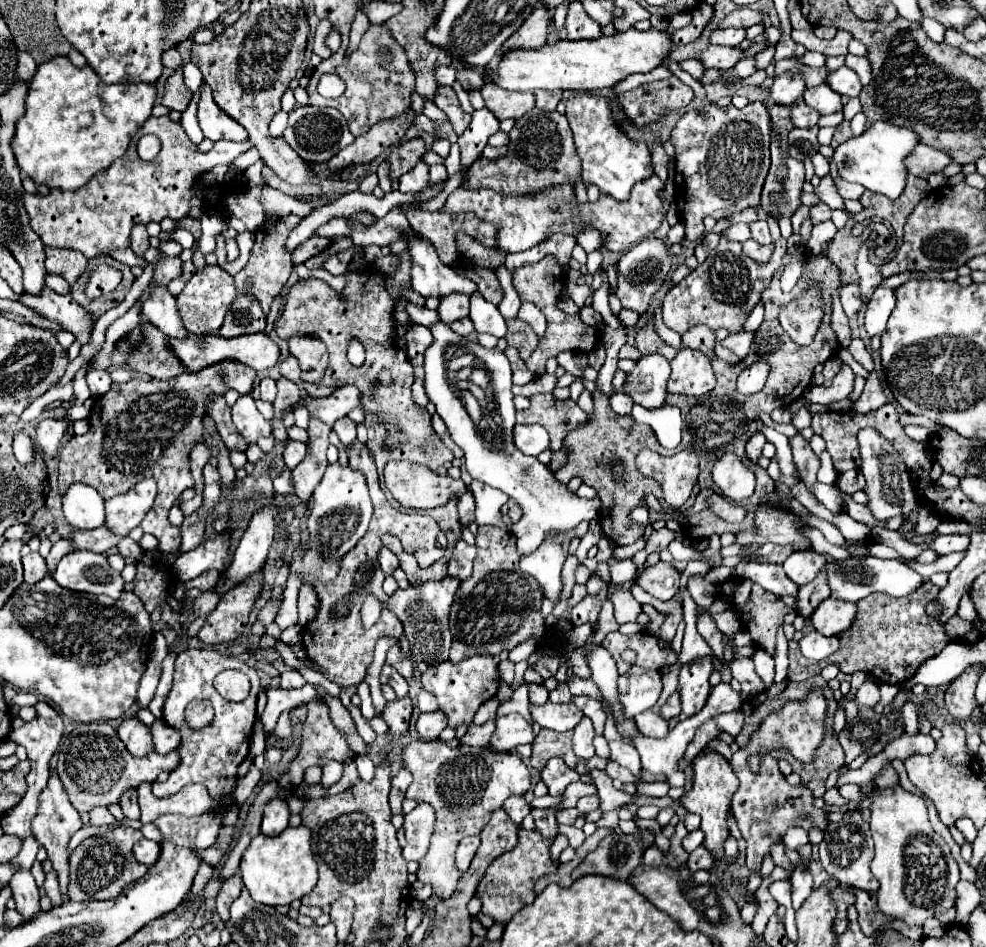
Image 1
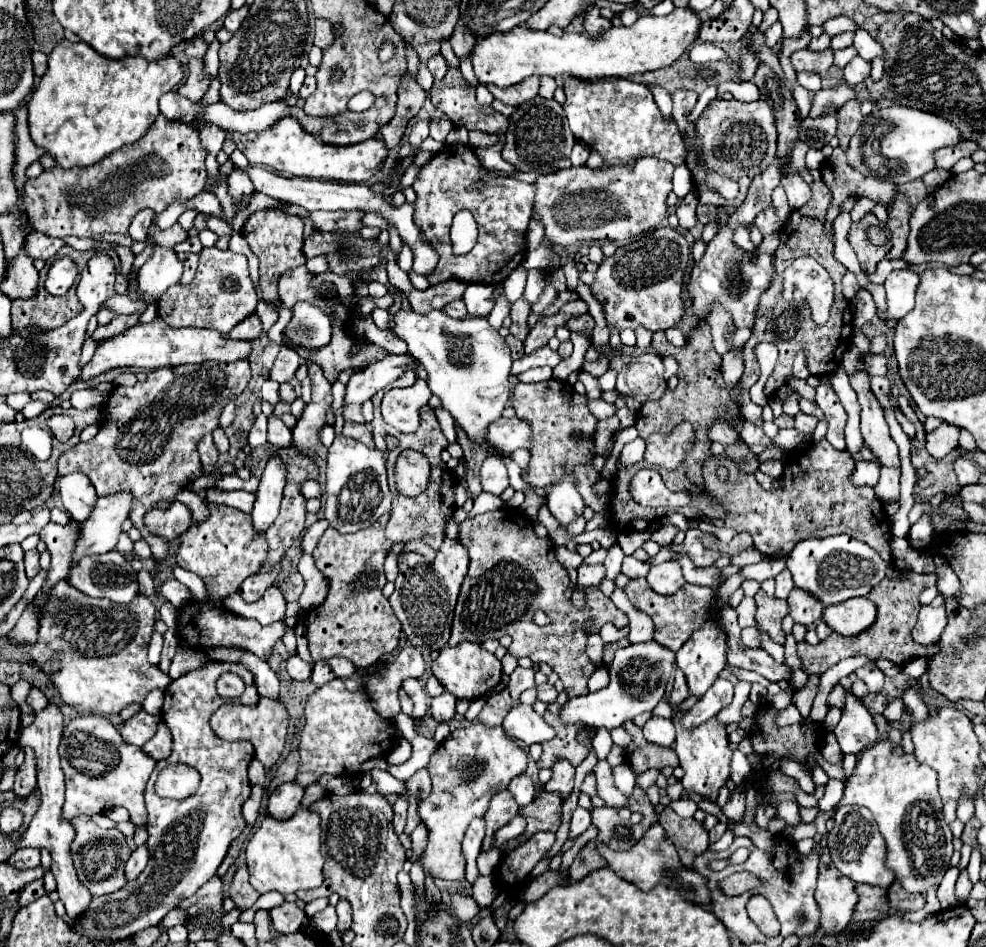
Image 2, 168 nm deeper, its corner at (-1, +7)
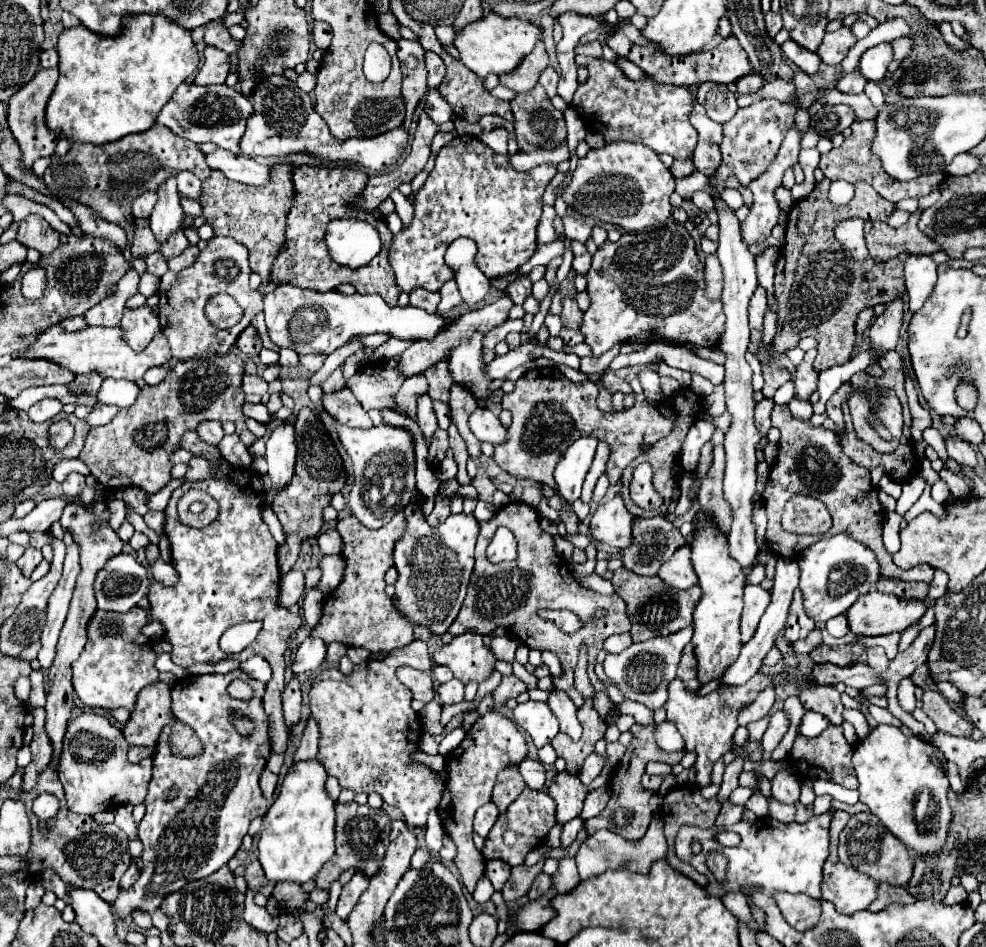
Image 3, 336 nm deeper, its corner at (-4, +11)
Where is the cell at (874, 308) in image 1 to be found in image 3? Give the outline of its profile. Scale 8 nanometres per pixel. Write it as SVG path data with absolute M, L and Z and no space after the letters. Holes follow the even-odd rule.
M908 256L904 264L904 284L910 312L918 312L936 284L936 264L930 256Z

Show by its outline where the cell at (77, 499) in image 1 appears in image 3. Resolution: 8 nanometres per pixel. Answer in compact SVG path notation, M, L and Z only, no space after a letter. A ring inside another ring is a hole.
M70 474L70 476L62 482L64 494L66 494L68 498L72 498L74 504L82 504L82 502L78 500L78 496L80 496L80 492L84 490L84 486L86 486L86 476L82 476L82 474Z

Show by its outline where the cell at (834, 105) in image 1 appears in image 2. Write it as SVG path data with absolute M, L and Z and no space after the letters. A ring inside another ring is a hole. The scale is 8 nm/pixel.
M797 72L797 82L799 82L803 88L807 88L809 92L821 90L821 78L819 78L819 74L815 74L815 72Z

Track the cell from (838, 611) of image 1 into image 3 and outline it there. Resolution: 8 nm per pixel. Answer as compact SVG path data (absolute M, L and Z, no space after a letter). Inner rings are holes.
M872 590L846 610L846 618L850 622L850 632L858 636L880 636L906 630L910 624L918 622L924 612L926 602L922 600L902 600Z

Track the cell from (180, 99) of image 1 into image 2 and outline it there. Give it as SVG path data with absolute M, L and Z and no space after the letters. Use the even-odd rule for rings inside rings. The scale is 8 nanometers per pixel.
M191 58L189 68L187 68L187 78L185 82L177 88L179 94L183 94L185 98L191 98L193 102L199 102L199 98L205 96L209 84L211 84L211 76L205 74L203 70L203 58Z

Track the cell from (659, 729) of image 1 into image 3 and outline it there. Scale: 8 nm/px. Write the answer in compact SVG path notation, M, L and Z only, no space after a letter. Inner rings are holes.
M664 720L662 724L656 724L654 740L658 742L658 748L662 748L666 752L684 750L684 740L682 740L678 728L674 726L674 722L670 722L670 720Z

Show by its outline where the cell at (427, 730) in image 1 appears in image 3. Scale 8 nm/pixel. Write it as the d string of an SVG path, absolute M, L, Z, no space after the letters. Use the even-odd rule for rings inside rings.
M452 678L446 684L438 686L438 698L440 704L458 704L464 700L464 684L458 682L456 678Z

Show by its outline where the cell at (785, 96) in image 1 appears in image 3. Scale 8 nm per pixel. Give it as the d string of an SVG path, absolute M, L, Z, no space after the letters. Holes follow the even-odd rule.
M840 28L836 32L828 32L824 34L822 46L818 46L816 54L820 56L820 60L828 66L838 66L842 62L842 58L846 56L848 48L856 42L854 34L850 32L850 28Z

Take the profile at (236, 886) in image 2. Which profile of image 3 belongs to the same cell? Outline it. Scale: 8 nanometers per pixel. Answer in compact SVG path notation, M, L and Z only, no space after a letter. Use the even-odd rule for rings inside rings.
M254 860L254 862L250 862L250 864L246 866L246 870L244 870L244 878L246 878L248 888L250 888L254 894L260 892L260 894L264 894L266 898L272 894L274 882L268 882L268 880L266 880L266 876L264 876L262 866L260 866L258 860Z

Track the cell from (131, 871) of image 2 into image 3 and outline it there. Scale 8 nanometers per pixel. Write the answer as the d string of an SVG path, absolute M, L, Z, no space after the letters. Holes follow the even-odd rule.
M132 862L130 864L130 868L124 872L124 876L122 876L122 880L120 880L120 886L122 888L128 888L128 886L132 886L134 882L136 882L136 878L140 876L140 870L138 870L138 866Z

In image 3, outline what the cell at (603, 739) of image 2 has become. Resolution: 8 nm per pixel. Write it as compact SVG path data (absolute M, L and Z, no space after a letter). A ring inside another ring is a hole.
M594 752L594 754L590 754L590 756L586 758L584 766L582 766L580 772L578 772L578 778L588 786L588 784L602 772L604 766L606 766L606 756L600 756L598 752Z

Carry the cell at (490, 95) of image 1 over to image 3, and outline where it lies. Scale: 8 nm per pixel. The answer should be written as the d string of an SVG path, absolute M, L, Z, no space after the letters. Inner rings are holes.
M538 42L538 46L520 62L518 70L514 70L512 74L500 76L500 84L514 90L516 94L530 92L536 86L536 82L546 66L548 66L548 54L544 50L544 44Z

